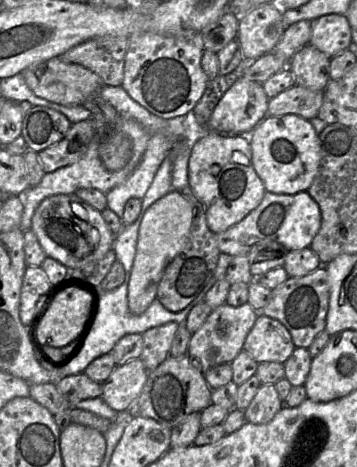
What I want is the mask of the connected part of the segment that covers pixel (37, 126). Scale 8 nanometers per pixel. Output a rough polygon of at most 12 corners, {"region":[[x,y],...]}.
{"region":[[32,106],[21,136],[38,153],[60,142],[70,126],[64,114]]}

